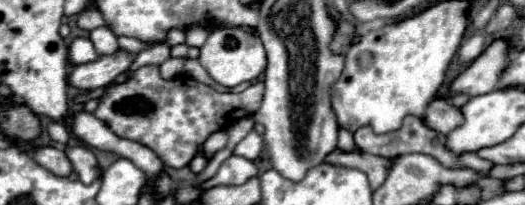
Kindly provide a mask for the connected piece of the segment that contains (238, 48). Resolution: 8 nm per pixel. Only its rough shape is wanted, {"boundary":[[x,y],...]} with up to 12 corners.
{"boundary":[[243,28],[213,30],[199,62],[219,86],[257,80],[263,42]]}

